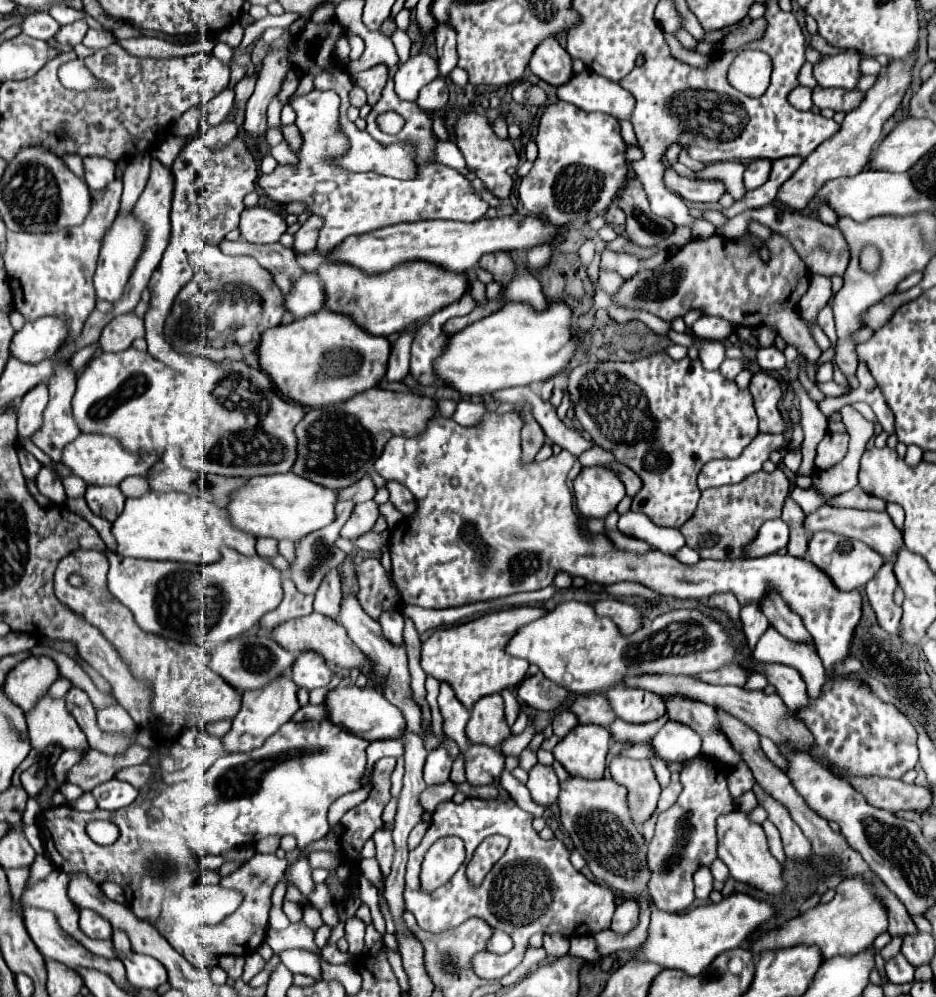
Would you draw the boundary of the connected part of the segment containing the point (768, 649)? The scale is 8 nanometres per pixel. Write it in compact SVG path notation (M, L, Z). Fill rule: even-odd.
M770 625L759 638L753 656L763 662L779 662L799 670L803 682L807 684L807 694L811 698L821 694L821 686L827 680L827 670L823 670L823 662L819 662L819 654L815 654L813 644L803 646L803 642L791 642Z

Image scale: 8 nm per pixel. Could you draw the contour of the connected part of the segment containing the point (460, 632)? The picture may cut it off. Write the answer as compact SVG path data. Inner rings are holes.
M517 606L517 608L485 614L477 620L459 626L439 628L423 642L421 668L425 674L437 678L439 682L447 682L455 690L457 700L467 710L471 710L479 698L501 692L503 688L511 688L527 676L529 662L507 656L503 648L517 628L537 620L541 614L545 614L545 610L541 608Z

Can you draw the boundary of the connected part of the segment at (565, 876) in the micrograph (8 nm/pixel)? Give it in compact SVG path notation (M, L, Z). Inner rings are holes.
M467 798L463 804L455 804L455 802L445 802L441 804L431 818L431 826L427 830L427 834L423 836L421 844L409 852L409 862L407 862L407 874L405 874L405 910L411 912L417 918L417 924L427 930L427 932L441 932L453 926L459 926L463 920L467 920L469 916L477 916L483 918L491 928L499 928L505 930L513 942L515 948L511 952L503 955L490 953L488 951L477 953L471 960L471 968L475 968L475 974L487 980L499 980L505 974L509 974L523 959L527 942L533 934L537 932L563 932L563 934L597 934L599 930L605 930L611 926L611 916L613 916L613 890L607 886L589 882L581 872L577 872L571 862L569 862L569 850L565 848L565 844L557 838L553 840L543 840L535 830L533 830L533 816L525 810L521 810L513 800L509 802L495 802L495 800L481 800L481 798ZM491 834L501 834L505 838L509 838L509 848L507 852L501 856L501 860L491 868L491 872L485 876L483 884L479 888L471 888L467 884L465 878L465 864L459 868L459 872L455 872L453 880L449 880L445 886L437 888L435 892L429 894L421 894L419 888L419 870L421 870L421 862L425 852L429 850L429 846L443 838L443 836L459 836L465 840L465 848L467 848L467 860L473 856L475 848L481 844L481 840L485 840L485 836Z

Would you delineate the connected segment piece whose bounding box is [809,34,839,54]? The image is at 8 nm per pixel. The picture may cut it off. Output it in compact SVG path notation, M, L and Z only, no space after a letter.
M813 34L813 36L811 36L809 46L811 46L811 48L815 48L815 50L819 50L821 54L837 54L837 52L839 52L837 48L829 46L829 44L827 44L827 42L821 38L821 34Z

